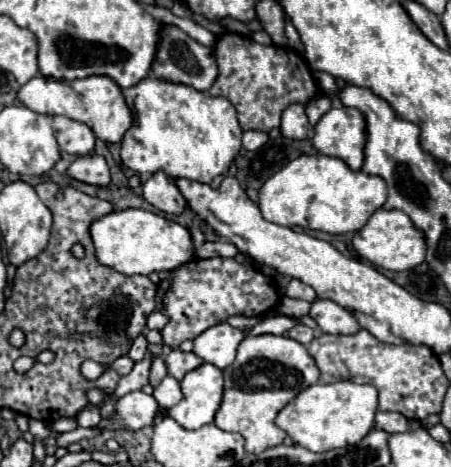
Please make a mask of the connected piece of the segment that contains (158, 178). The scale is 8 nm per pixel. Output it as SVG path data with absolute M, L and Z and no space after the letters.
M155 173L145 185L143 185L143 199L157 207L163 213L169 215L181 215L187 207L187 201L179 193L179 189L173 185L173 181L165 173Z

